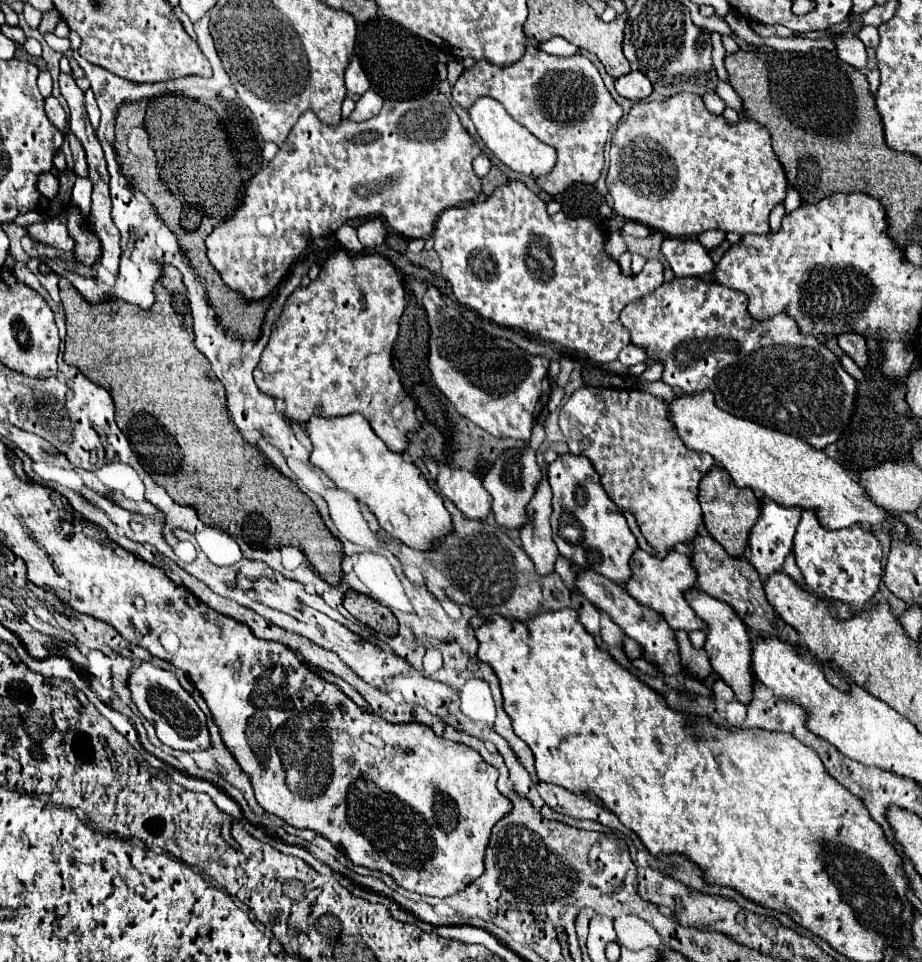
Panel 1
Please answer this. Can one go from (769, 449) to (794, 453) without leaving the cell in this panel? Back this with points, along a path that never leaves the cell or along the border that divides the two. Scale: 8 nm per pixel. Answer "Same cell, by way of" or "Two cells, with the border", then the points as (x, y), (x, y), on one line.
Same cell, by way of (782, 449)

